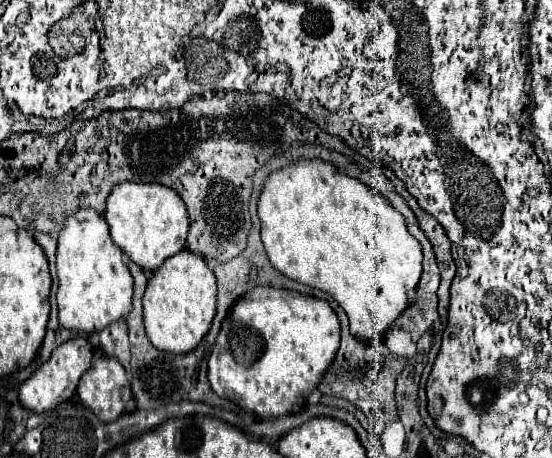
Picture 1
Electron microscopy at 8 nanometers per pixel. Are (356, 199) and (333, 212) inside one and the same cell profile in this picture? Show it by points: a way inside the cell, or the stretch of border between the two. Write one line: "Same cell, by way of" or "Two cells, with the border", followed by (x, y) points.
Same cell, by way of (348, 207)

